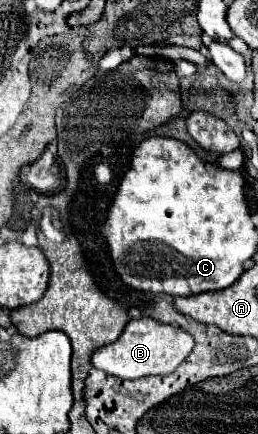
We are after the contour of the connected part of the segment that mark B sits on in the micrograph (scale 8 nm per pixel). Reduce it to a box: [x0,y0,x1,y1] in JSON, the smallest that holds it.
[92,317,194,379]

